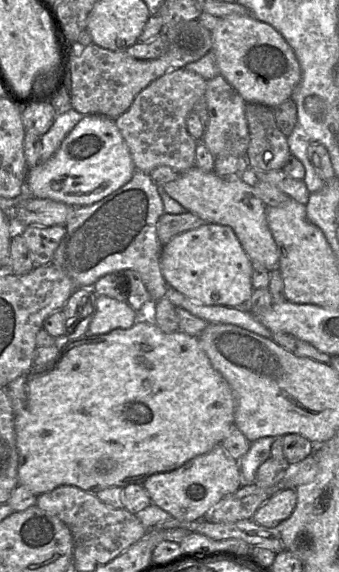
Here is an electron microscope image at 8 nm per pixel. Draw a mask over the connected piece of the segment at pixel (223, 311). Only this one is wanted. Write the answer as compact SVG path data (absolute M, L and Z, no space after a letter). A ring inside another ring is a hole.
M170 286L167 289L165 298L170 300L176 307L182 307L208 323L232 324L265 338L273 339L272 332L260 323L252 313L243 308L203 305L191 300Z

